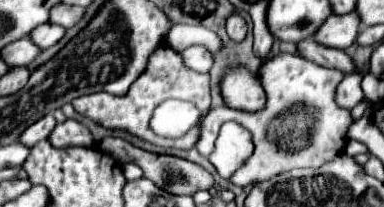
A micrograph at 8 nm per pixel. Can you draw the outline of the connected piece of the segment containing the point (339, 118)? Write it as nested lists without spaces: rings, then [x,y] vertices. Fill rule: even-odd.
[[[282,52],[276,56],[268,56],[258,68],[258,74],[266,93],[266,106],[258,112],[244,112],[244,110],[220,106],[210,110],[202,118],[192,104],[182,104],[186,108],[182,124],[194,126],[200,122],[200,140],[196,142],[196,148],[202,156],[212,154],[214,142],[218,138],[218,130],[228,120],[238,122],[252,134],[254,152],[230,178],[232,184],[252,186],[294,168],[320,168],[322,164],[330,162],[334,156],[344,152],[348,142],[346,132],[354,122],[354,118],[350,110],[340,108],[336,104],[336,88],[342,82],[344,76],[342,72],[322,68],[298,54]],[[280,114],[282,120],[278,118]]]

